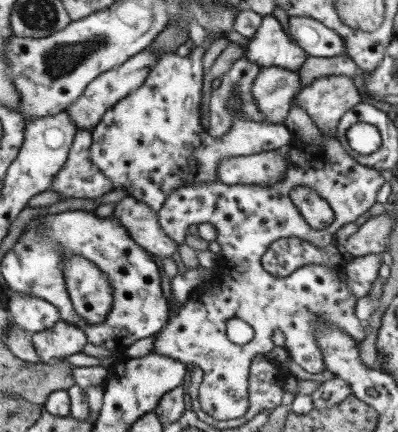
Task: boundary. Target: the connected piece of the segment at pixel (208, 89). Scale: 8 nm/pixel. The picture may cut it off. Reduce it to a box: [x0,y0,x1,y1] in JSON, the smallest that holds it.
[199,42,247,128]

